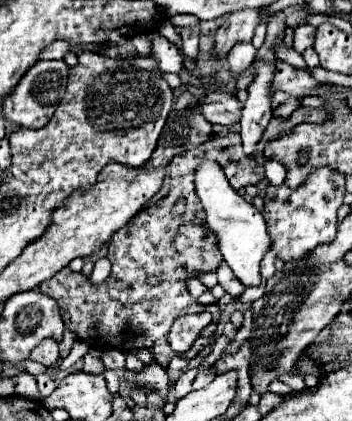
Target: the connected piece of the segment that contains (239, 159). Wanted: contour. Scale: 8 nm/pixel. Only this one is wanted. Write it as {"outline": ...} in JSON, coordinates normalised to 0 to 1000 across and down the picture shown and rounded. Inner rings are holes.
{"outline":[[[645,316],[639,325],[605,321],[554,354],[491,373],[480,392],[503,392],[503,401],[491,401],[503,406],[503,416],[486,420],[486,449],[474,468],[401,496],[355,539],[344,539],[344,549],[332,549],[332,558],[321,558],[321,568],[304,577],[304,615],[315,620],[321,639],[281,682],[264,682],[236,648],[207,648],[202,639],[173,639],[145,663],[111,677],[128,701],[162,715],[185,772],[213,786],[219,800],[253,824],[287,834],[304,824],[332,824],[344,834],[418,824],[440,843],[446,862],[457,862],[463,872],[474,872],[486,848],[497,848],[497,834],[474,810],[474,791],[509,748],[531,748],[531,715],[543,715],[543,701],[520,696],[526,686],[509,691],[509,677],[520,682],[520,667],[531,658],[548,658],[571,644],[605,644],[605,634],[616,634],[616,625],[628,620],[616,572],[599,572],[577,591],[560,591],[560,606],[520,606],[497,591],[509,539],[531,525],[560,530],[560,501],[577,506],[548,444],[548,406],[560,401],[560,387],[582,378],[582,368],[594,368],[594,378],[616,382],[634,397],[662,449],[685,449],[707,435],[724,439],[753,420],[747,363],[730,359],[719,368],[696,368],[685,354],[679,316]],[[509,468],[531,473],[531,501],[514,520],[491,520],[486,487]]]}

